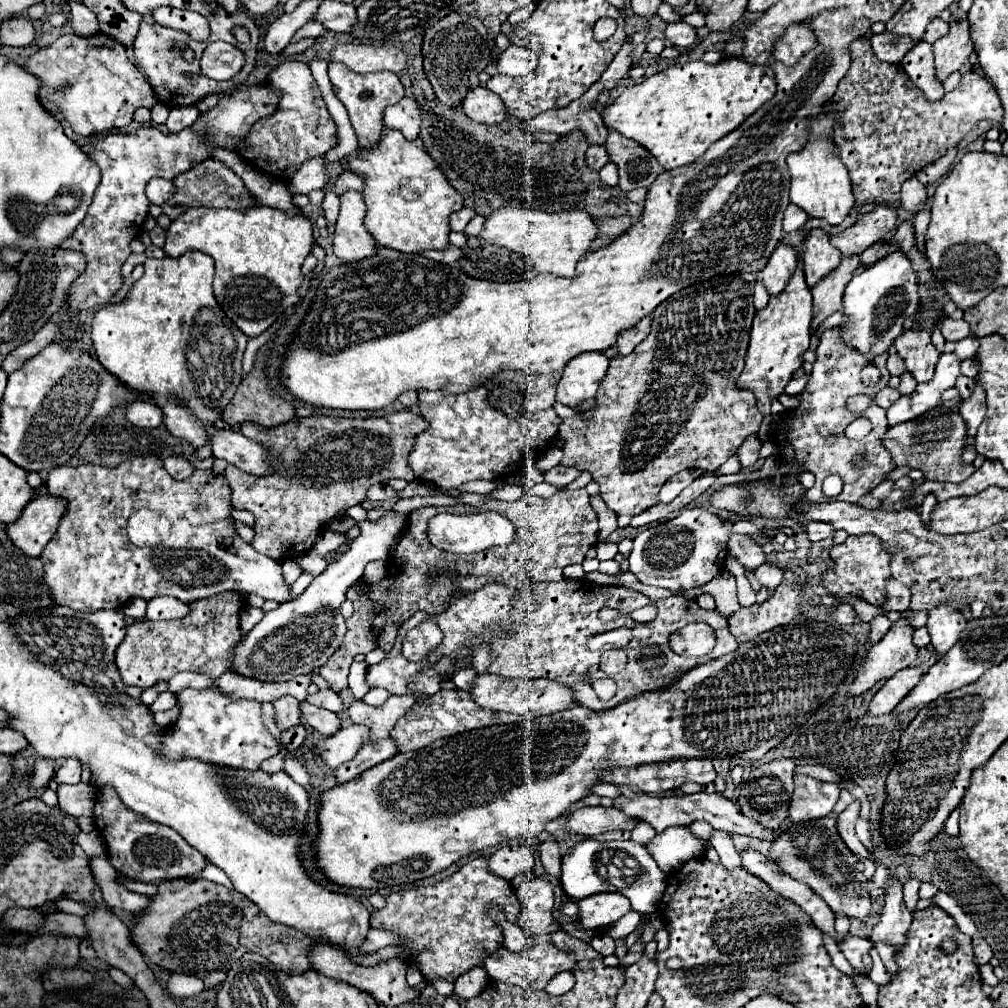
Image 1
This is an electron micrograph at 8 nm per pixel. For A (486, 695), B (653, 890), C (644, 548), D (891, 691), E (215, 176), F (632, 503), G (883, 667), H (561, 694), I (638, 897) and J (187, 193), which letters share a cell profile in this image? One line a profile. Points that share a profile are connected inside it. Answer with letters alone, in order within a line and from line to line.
A H
B I
C
D
E J
F
G

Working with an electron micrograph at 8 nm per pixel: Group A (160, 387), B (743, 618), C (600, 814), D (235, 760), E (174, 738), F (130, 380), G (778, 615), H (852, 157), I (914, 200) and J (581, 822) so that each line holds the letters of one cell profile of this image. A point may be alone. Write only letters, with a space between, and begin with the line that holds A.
A F
B G
C J
D E
H
I

